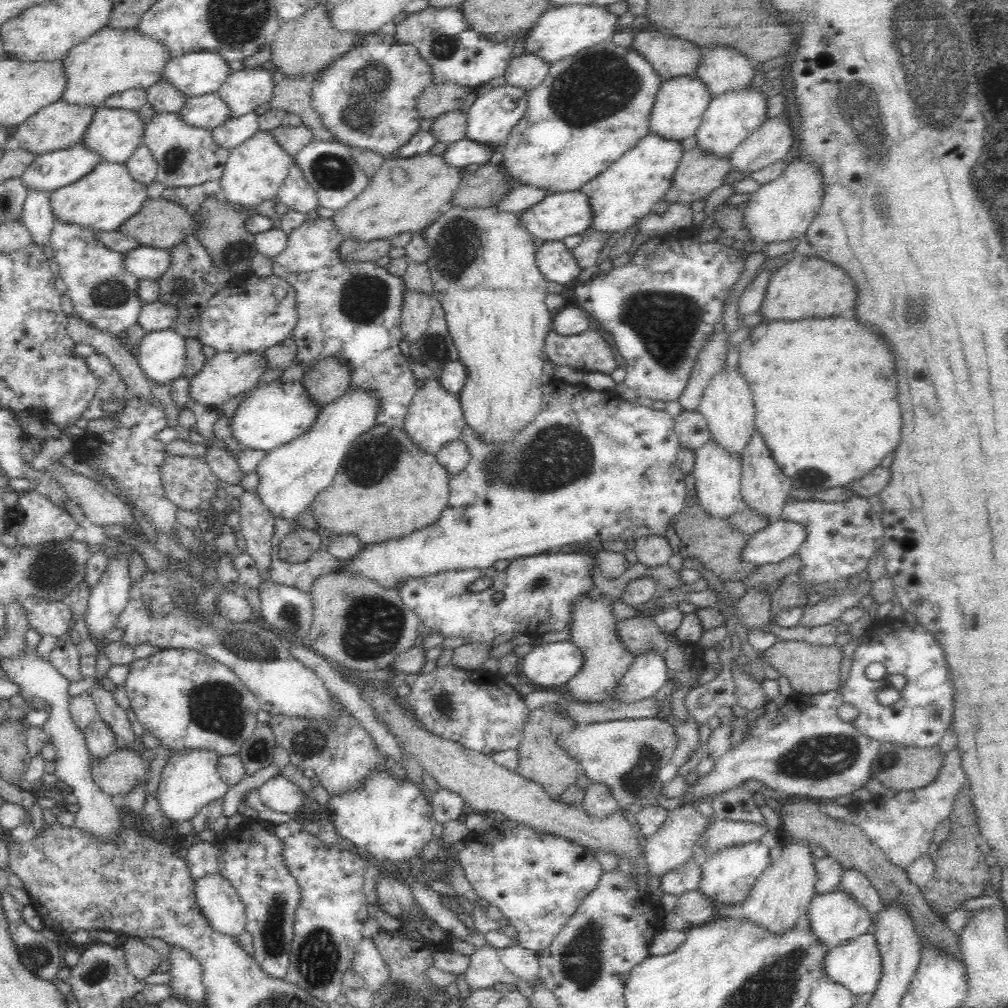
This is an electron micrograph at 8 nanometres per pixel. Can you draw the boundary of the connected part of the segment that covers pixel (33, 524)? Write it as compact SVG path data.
M34 491L19 494L19 500L9 512L8 533L17 539L17 545L38 545L72 539L79 525L70 513L50 502L50 499Z

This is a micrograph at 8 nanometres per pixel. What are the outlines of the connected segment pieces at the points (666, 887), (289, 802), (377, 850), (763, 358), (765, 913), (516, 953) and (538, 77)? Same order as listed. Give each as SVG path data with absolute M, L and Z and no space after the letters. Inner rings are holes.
M689 859L688 862L676 866L674 870L663 874L659 880L659 886L663 894L673 894L678 897L681 894L698 889L700 882L701 866Z
M281 774L271 778L257 789L264 807L286 816L298 810L304 798L302 789Z
M374 771L362 784L359 791L344 793L330 797L328 814L336 818L335 830L338 835L353 842L361 853L370 854L378 862L391 864L408 863L416 858L420 850L432 838L432 829L437 823L433 816L433 808L426 804L420 788L412 781L398 781L392 779L388 771Z
M856 317L762 322L749 330L738 348L738 371L752 391L756 430L778 468L792 481L794 498L810 499L816 490L844 487L896 450L902 419L892 351L882 335L864 328Z
M785 838L780 858L759 876L750 894L741 904L746 920L756 927L764 928L764 931L783 935L796 927L800 916L807 914L811 900L816 895L814 891L816 871L814 871L814 859L810 857L808 846L810 844L806 841Z
M515 942L509 947L498 952L499 960L506 968L526 980L528 984L534 984L539 978L539 955L534 951L529 951L522 945Z
M526 53L520 58L511 60L506 70L505 80L509 86L516 86L521 90L530 92L537 88L549 74L551 65L545 64L538 56L527 56Z

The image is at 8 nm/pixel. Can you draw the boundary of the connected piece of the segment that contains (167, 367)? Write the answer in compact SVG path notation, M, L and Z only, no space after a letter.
M170 329L145 333L136 357L148 380L158 384L172 383L183 375L186 339Z

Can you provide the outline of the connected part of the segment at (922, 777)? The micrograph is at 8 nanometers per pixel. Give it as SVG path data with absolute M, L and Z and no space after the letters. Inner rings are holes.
M881 743L878 754L870 768L870 779L880 780L886 788L896 791L911 791L930 784L944 762L945 754L937 746L918 748L913 746Z

